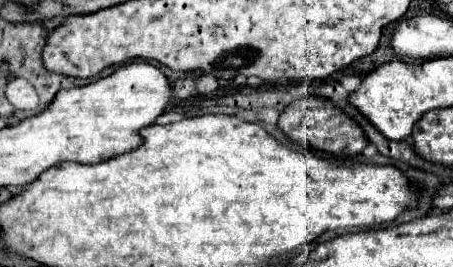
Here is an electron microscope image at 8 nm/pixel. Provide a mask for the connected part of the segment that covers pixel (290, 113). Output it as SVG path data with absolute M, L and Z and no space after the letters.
M305 96L291 102L283 110L277 126L291 138L292 142L303 149L309 149L309 145L306 144L311 144L313 148L327 150L333 154L341 154L341 152L359 154L369 144L363 128L347 112L343 112L329 98L323 96Z

